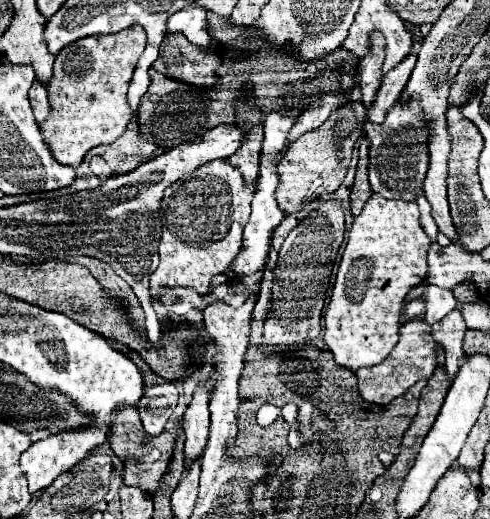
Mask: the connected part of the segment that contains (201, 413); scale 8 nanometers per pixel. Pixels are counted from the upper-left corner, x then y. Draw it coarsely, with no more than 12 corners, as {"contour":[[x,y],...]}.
{"contour":[[199,382],[181,416],[185,470],[203,454],[209,434],[209,392]]}

